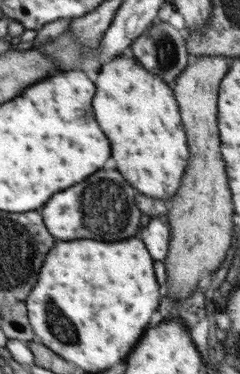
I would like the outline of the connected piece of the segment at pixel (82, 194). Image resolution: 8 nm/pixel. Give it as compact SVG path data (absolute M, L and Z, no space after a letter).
M117 169L93 173L87 181L65 189L63 193L55 193L47 205L41 209L43 223L53 237L61 241L71 239L95 239L95 241L125 241L127 237L135 237L139 229L143 229L145 213L137 211L131 201L131 195L125 193L125 183Z

